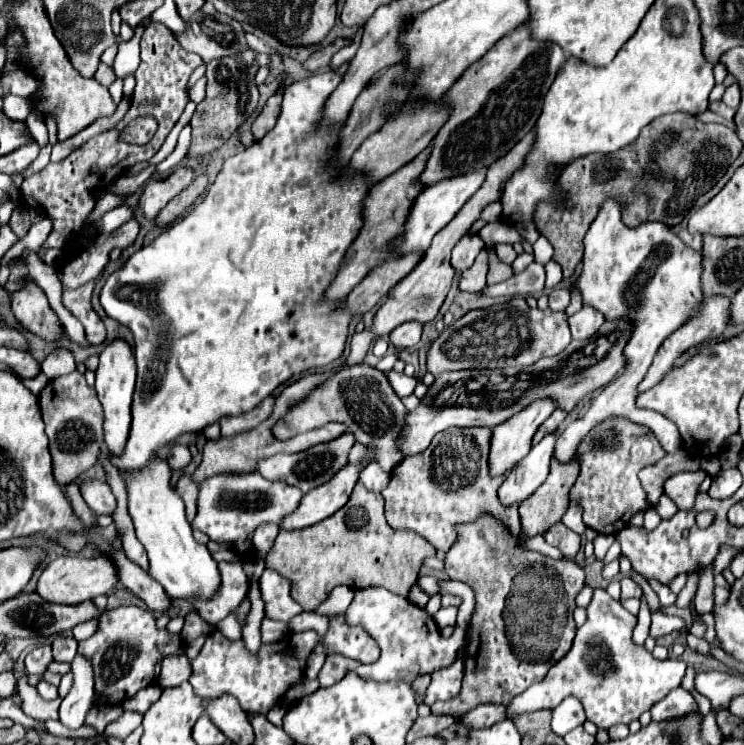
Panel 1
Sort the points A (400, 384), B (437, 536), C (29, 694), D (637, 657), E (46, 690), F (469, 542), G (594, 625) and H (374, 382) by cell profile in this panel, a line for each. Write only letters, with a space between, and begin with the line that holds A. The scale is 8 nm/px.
A
B
C
D G
E
F
H

